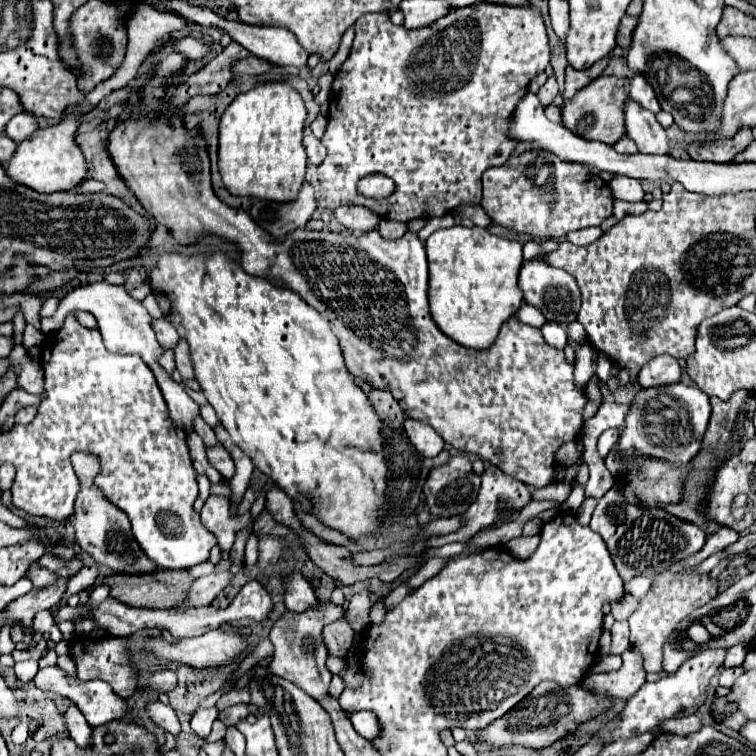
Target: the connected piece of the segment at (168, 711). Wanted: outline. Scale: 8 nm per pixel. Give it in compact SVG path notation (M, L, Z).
M152 702L152 704L148 706L148 712L150 712L152 720L154 720L158 726L162 726L166 732L170 732L170 734L174 734L174 736L178 736L178 734L182 732L180 722L178 722L178 718L176 718L176 712L174 712L170 706L166 706L166 704L162 704L162 702Z

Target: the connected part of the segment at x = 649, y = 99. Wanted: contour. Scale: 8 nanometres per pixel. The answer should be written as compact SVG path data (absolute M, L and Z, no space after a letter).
M636 74L632 80L630 80L630 98L636 100L640 106L644 106L646 110L650 112L660 112L660 104L658 104L658 98L652 90L652 86L646 82L646 78L642 74Z

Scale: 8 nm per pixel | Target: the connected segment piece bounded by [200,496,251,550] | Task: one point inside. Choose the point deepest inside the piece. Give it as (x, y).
(215, 515)

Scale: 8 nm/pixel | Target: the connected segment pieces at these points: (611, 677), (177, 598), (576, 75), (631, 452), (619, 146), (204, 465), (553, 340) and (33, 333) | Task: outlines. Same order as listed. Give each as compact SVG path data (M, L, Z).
M628 648L622 654L624 664L616 672L606 674L586 674L584 686L600 696L614 696L618 700L626 700L632 694L636 694L642 684L646 682L646 670L642 666L642 654L636 648Z
M156 570L156 574L146 576L132 576L132 574L118 574L108 576L106 584L110 586L110 596L138 608L176 608L186 602L190 586L194 578L186 570Z
M602 58L600 62L596 62L594 66L590 66L588 70L574 70L572 66L566 68L566 88L562 92L564 102L568 102L578 90L582 90L584 86L588 86L590 82L594 82L606 68L608 58Z
M682 382L640 390L626 416L624 432L620 436L618 448L606 456L606 466L618 480L630 466L638 466L644 458L656 458L672 462L674 466L688 464L690 458L702 448L702 438L710 420L710 400L696 386L686 386Z
M624 136L620 142L614 144L614 150L620 152L620 154L636 154L638 152L638 146L628 136Z
M192 432L192 434L188 436L188 446L190 446L190 456L192 456L192 462L194 462L196 472L198 472L198 474L206 474L212 484L222 482L224 478L220 476L220 472L212 470L212 466L208 466L208 460L206 460L206 446L204 446L202 438L200 438L196 432Z
M546 322L546 324L542 326L542 334L544 334L546 342L548 342L550 346L554 346L554 348L564 348L564 346L568 344L566 330L564 330L560 324L556 324L556 322Z
M26 324L24 334L22 334L22 346L28 350L28 348L32 348L32 346L40 346L42 340L44 340L44 334L38 332L34 326Z

